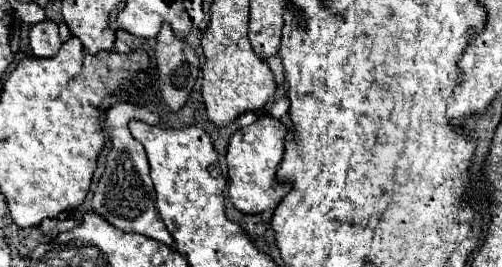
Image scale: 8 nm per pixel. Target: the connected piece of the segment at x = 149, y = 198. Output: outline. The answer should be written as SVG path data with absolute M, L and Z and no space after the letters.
M119 101L107 111L107 121L105 129L111 137L111 151L107 157L107 167L103 177L97 183L97 189L93 193L93 211L107 219L111 225L115 225L121 231L135 231L141 235L147 235L159 243L173 245L173 237L167 231L165 223L161 221L157 207L155 207L155 189L149 177L149 163L145 149L139 141L133 139L129 131L129 121L145 121L149 125L157 125L160 122L160 116L151 111L143 109L141 105L133 101Z

